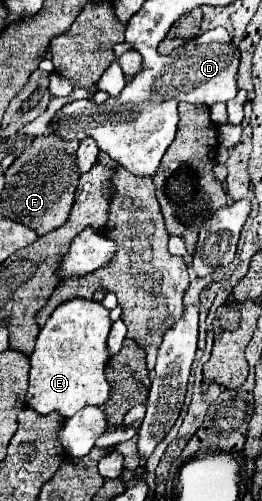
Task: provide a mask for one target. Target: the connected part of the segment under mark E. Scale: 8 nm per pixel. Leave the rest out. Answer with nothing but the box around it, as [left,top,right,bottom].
[25,299,113,419]

